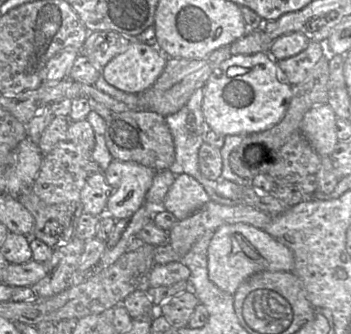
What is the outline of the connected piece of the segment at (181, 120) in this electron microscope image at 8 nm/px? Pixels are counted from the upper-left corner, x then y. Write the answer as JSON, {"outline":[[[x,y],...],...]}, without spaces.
{"outline":[[[186,106],[174,114],[165,116],[165,122],[171,132],[175,148],[175,160],[168,170],[176,176],[187,174],[193,177],[201,184],[210,200],[216,203],[226,206],[241,203],[219,196],[215,191],[217,181],[211,181],[201,174],[198,166],[198,152],[204,143],[204,134],[193,134],[188,130]]]}

